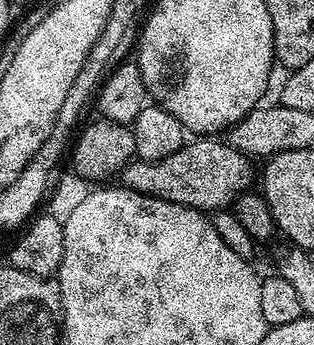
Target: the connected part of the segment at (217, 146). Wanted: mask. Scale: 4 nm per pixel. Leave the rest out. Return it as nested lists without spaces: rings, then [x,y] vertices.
[[[220,139],[189,140],[174,155],[161,161],[133,160],[122,174],[129,189],[158,199],[173,201],[191,209],[209,211],[233,204],[245,191],[251,190],[253,162],[239,153],[233,145]]]

